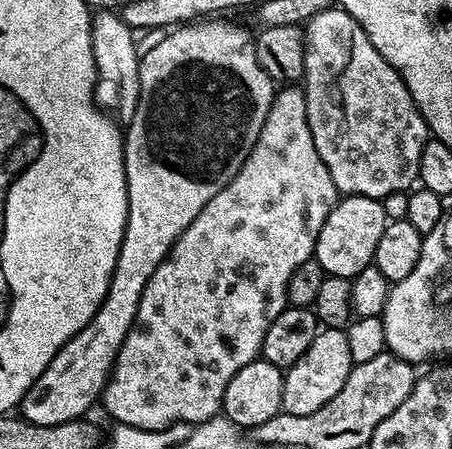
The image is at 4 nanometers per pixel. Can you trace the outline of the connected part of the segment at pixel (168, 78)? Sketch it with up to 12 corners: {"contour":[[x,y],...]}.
{"contour":[[225,18],[140,57],[99,310],[25,391],[100,399],[141,295],[259,138],[275,82]]}

